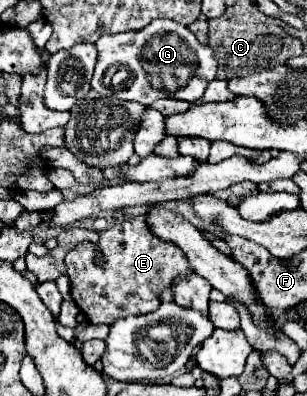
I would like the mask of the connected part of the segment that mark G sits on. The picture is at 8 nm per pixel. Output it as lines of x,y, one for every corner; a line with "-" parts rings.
155,19
139,31
105,35
95,45
99,59
91,79
91,89
101,93
101,97
137,101
141,105
151,105
165,97
195,103
203,97
219,69
215,51
209,45
199,43
187,27
171,19

